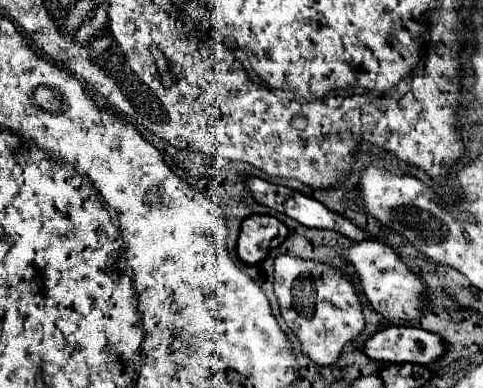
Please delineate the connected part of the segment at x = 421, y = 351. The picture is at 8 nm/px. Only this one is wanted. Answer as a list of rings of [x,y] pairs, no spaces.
[[[388,325],[376,331],[362,347],[362,353],[384,363],[428,365],[444,353],[444,343],[436,333],[420,327]]]

